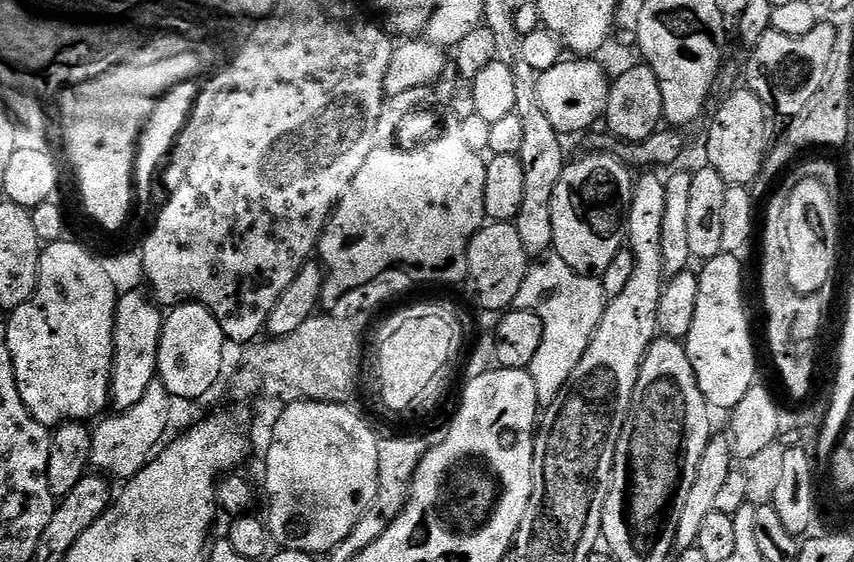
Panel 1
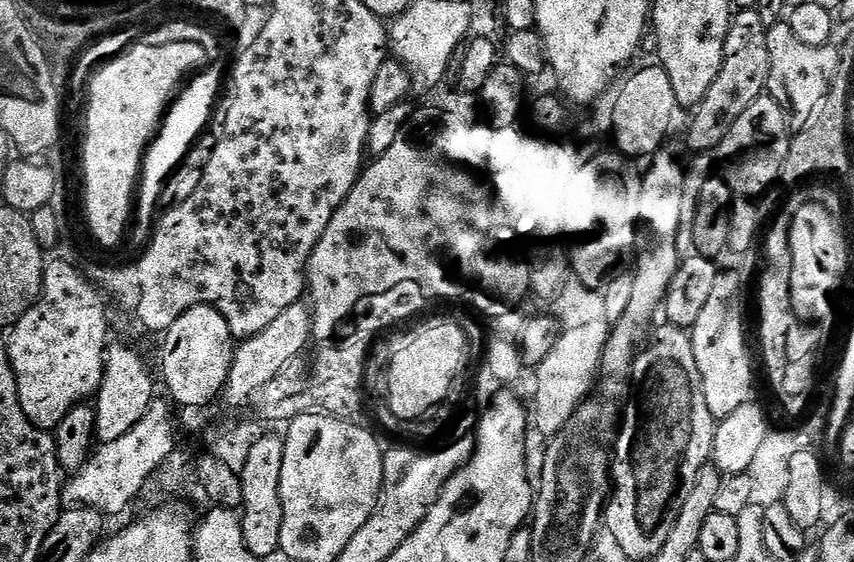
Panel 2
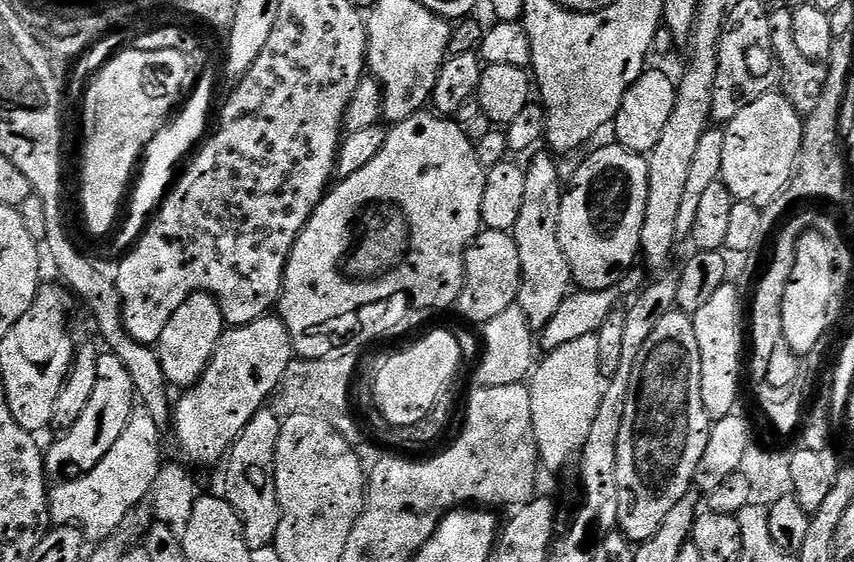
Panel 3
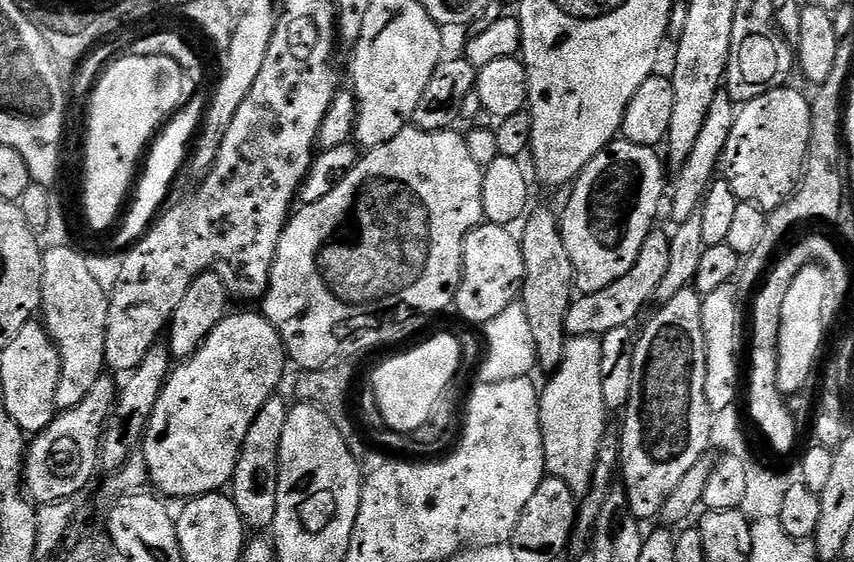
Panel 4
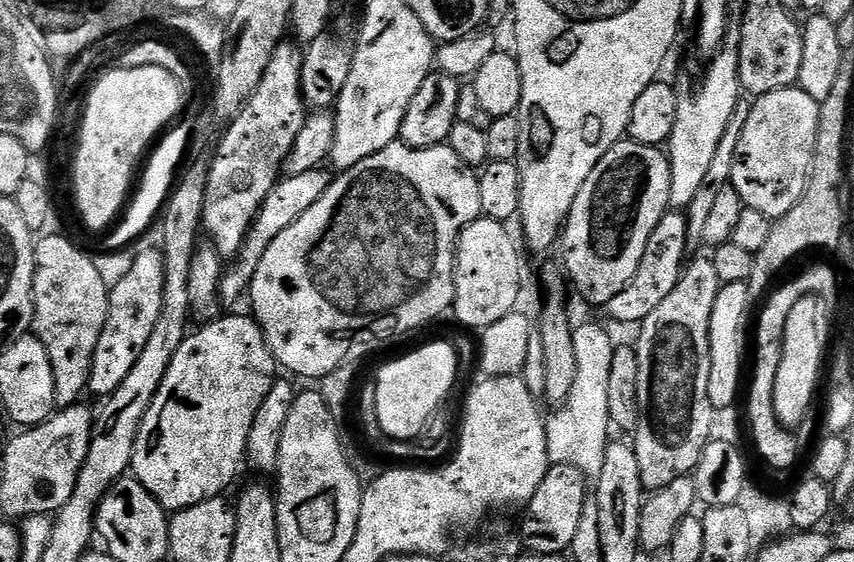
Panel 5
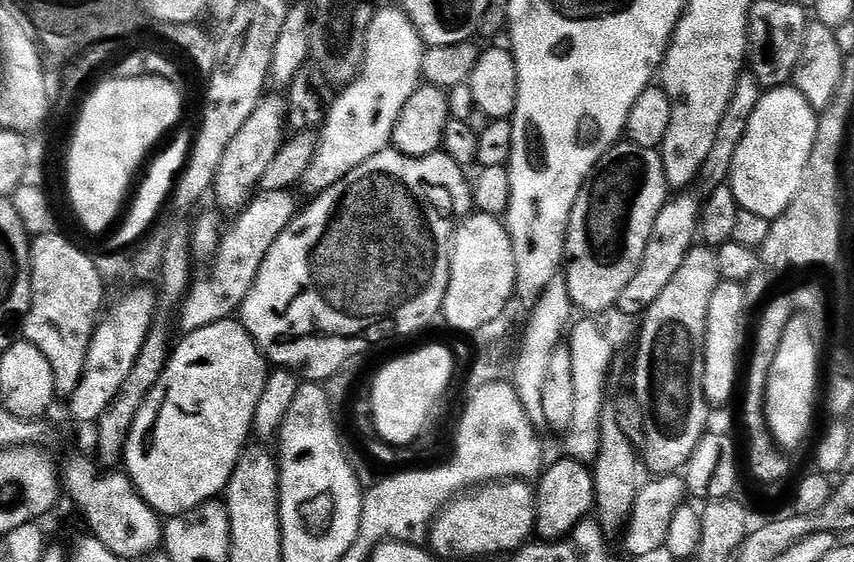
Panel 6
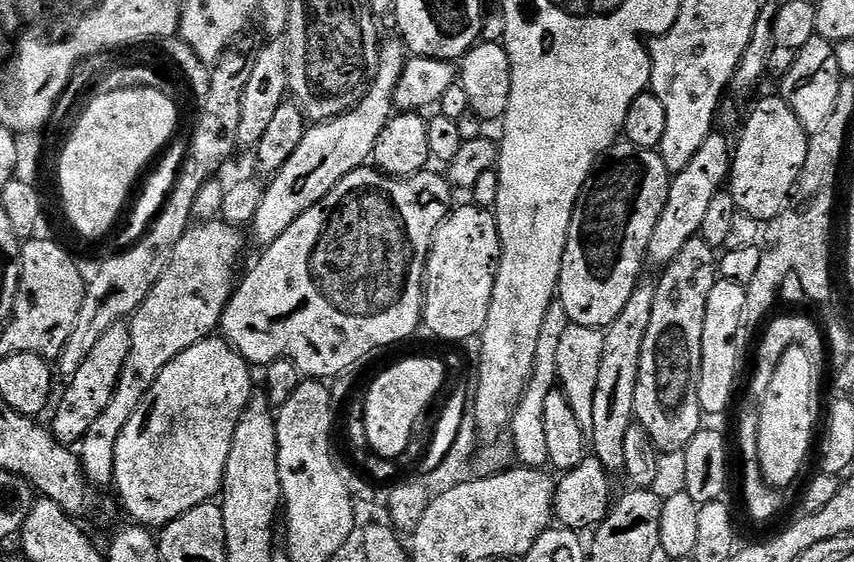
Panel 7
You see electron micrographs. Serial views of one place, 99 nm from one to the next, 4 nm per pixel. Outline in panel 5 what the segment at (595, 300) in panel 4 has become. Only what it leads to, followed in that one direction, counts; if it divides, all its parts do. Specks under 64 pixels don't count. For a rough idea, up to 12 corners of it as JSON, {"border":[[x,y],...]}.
{"border":[[688,217],[654,226],[638,274],[606,312],[639,326],[678,286]]}

